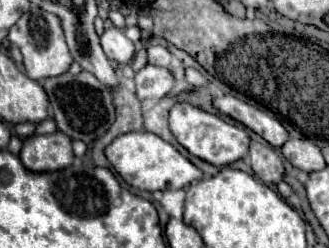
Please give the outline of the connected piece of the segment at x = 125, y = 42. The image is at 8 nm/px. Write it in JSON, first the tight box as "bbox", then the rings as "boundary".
{"bbox":[101,27,135,65],"boundary":[[[117,27],[105,29],[101,35],[101,47],[111,61],[121,65],[127,65],[135,55],[135,45],[125,37],[125,31]]]}

